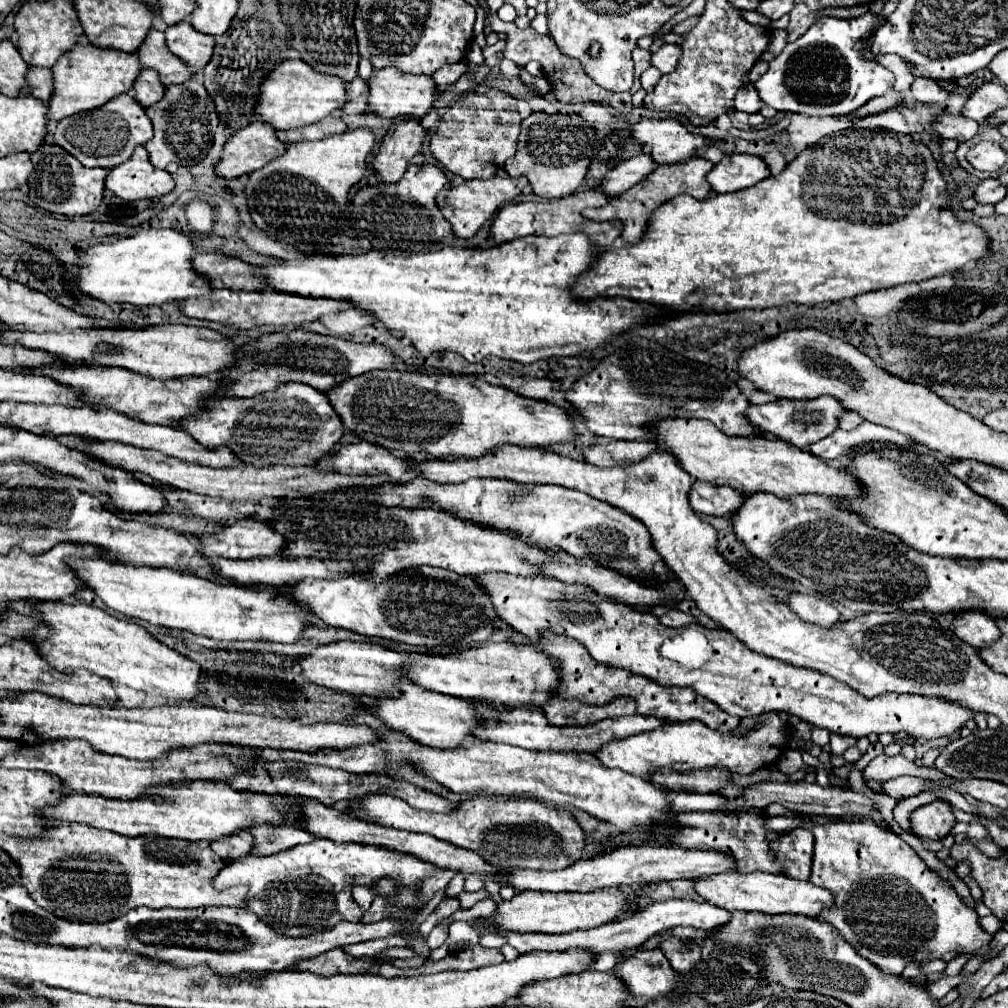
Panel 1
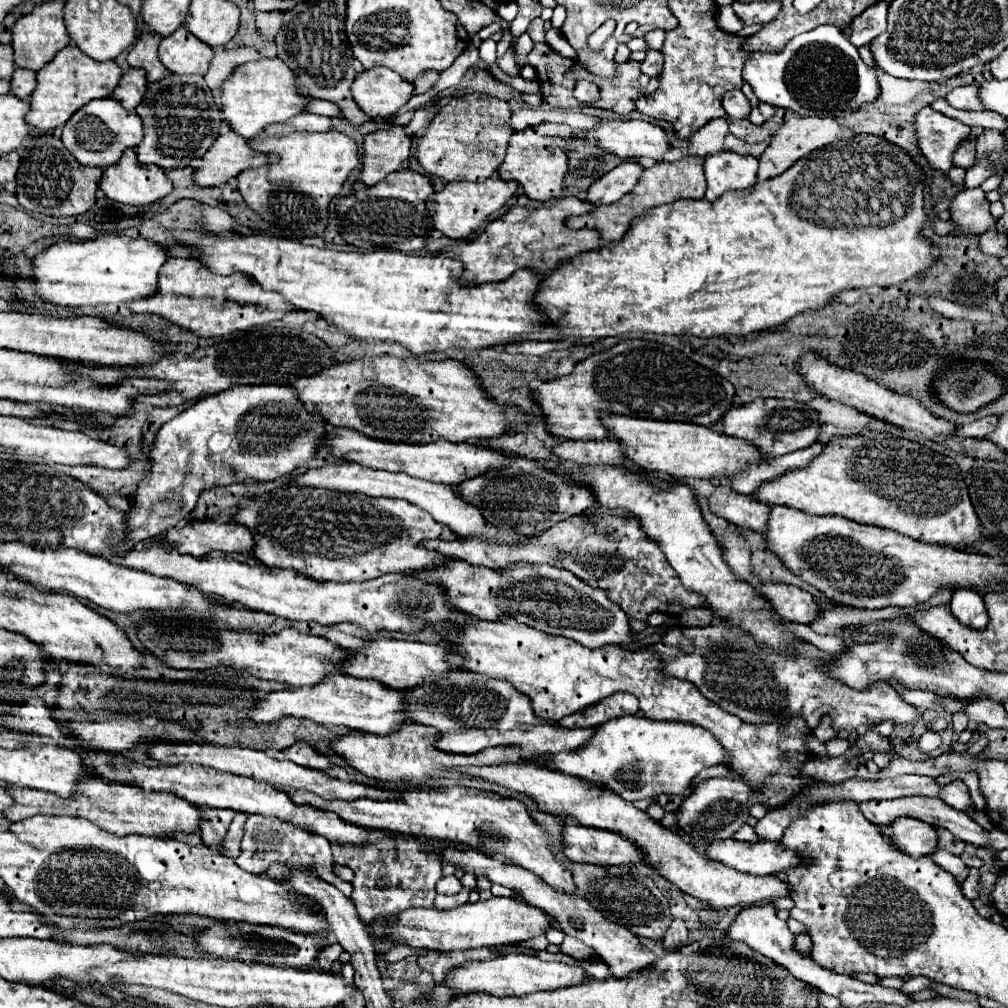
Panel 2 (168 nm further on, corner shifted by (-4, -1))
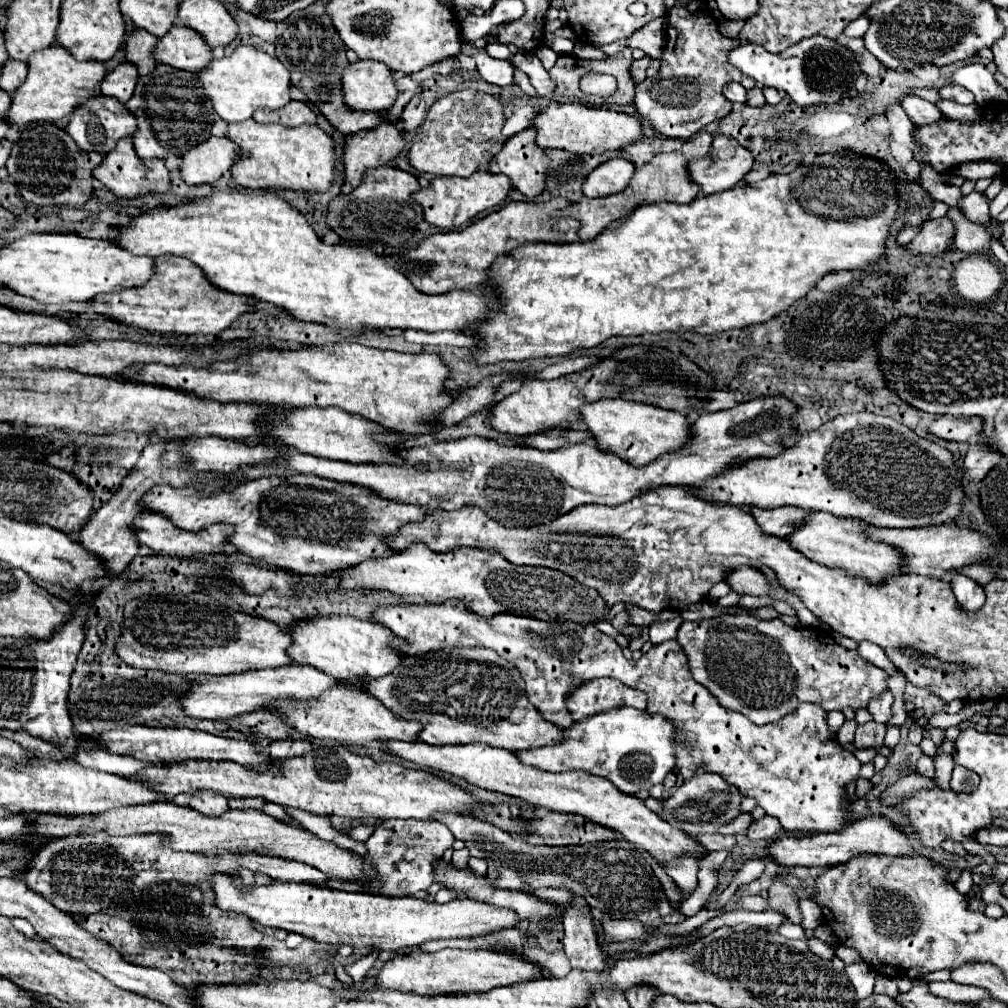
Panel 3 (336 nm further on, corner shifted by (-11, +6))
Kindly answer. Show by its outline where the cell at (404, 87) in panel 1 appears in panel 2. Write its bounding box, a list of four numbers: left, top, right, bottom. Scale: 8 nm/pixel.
[352,67,414,119]

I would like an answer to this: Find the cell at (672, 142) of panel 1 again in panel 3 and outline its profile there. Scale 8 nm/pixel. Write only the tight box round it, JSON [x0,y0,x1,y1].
[531,102,643,154]

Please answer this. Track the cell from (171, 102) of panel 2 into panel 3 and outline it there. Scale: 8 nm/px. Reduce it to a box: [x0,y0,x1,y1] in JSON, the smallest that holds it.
[125,64,213,158]

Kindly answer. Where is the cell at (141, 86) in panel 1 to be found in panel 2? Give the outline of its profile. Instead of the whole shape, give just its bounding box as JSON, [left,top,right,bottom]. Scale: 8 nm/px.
[112,69,148,109]

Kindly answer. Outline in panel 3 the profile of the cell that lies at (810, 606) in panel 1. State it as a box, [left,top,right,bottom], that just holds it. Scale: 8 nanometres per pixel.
[723,566,769,596]

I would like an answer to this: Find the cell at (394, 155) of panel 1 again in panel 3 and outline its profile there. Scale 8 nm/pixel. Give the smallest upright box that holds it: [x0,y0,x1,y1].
[343,122,405,188]

